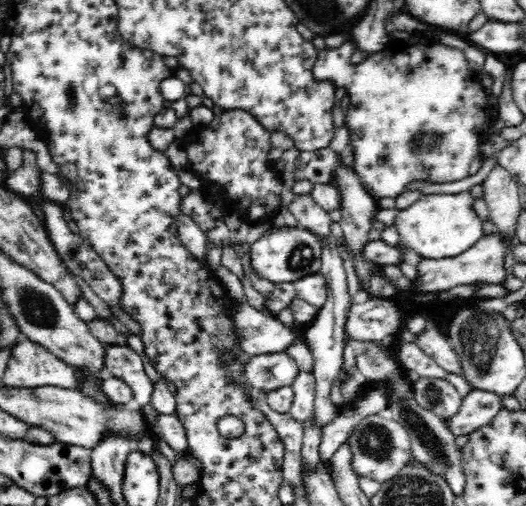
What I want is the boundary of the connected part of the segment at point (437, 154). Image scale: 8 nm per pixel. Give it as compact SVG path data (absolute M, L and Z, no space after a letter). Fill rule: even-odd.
M422 33L405 41L390 39L383 51L355 65L350 64L354 48L350 40L337 49L322 49L314 61L312 74L317 81L331 82L336 89L343 89L349 97L345 126L351 139L352 164L366 189L373 195L395 198L413 181L443 184L469 177L471 164L481 157L487 125L492 118L491 96L469 67L465 54Z

